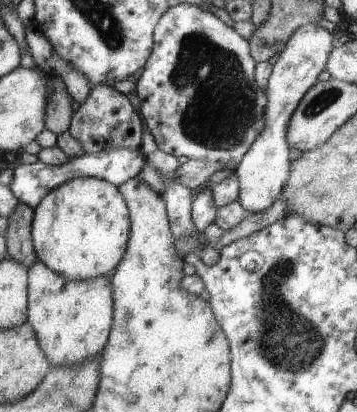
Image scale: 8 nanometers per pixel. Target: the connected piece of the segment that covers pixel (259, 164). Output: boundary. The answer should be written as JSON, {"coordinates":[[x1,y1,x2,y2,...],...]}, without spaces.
{"coordinates":[[309,23,295,30,279,53,279,59,273,65,266,88,269,102,265,128,234,170,241,185,238,201,248,214,266,211,285,190,292,166,289,158,290,143,287,140,291,115,297,110,306,92,317,82,317,76,325,70,325,64,330,60,329,52,333,50,331,32,315,23]]}

